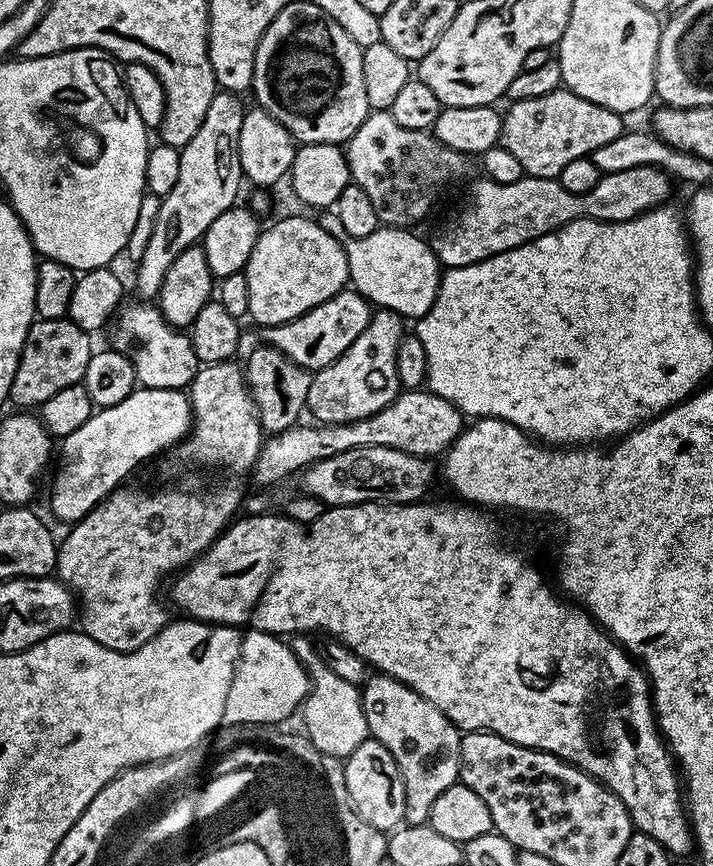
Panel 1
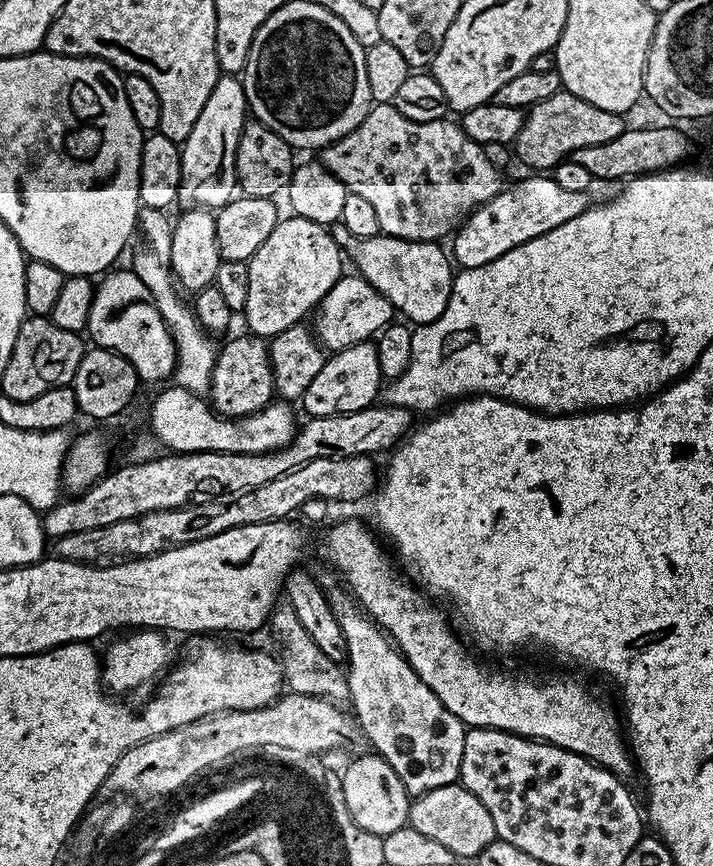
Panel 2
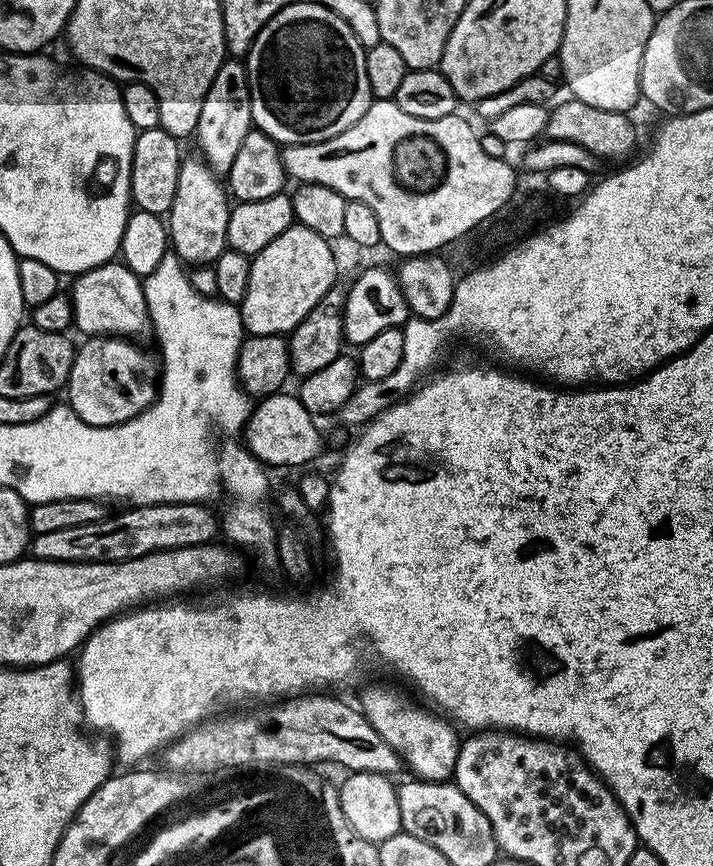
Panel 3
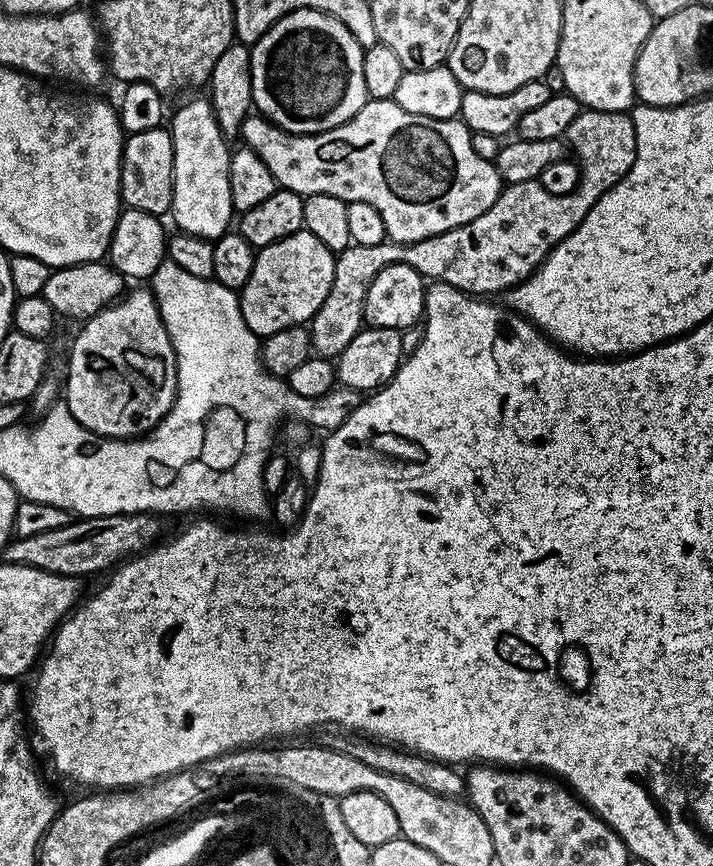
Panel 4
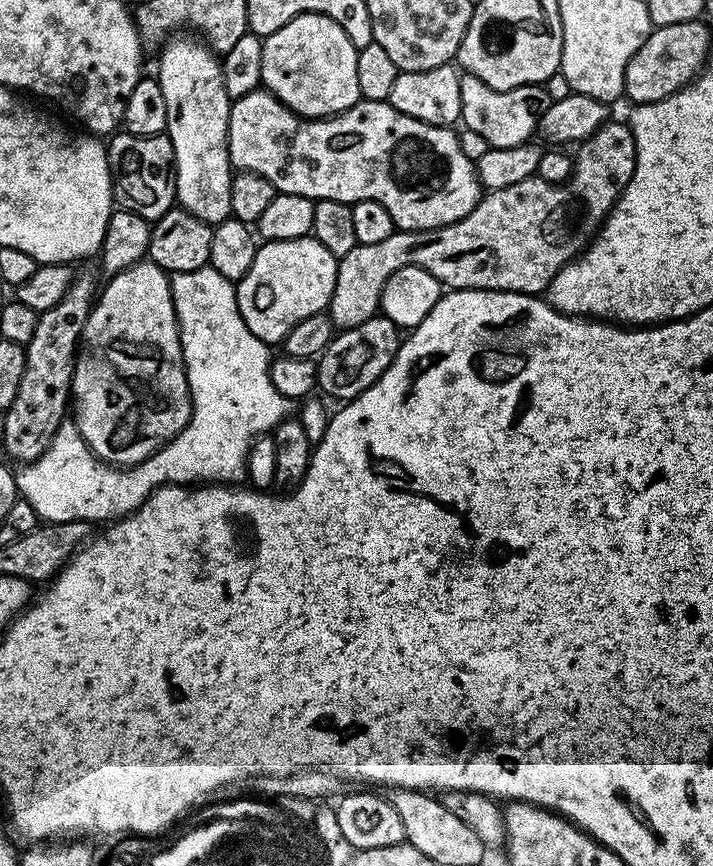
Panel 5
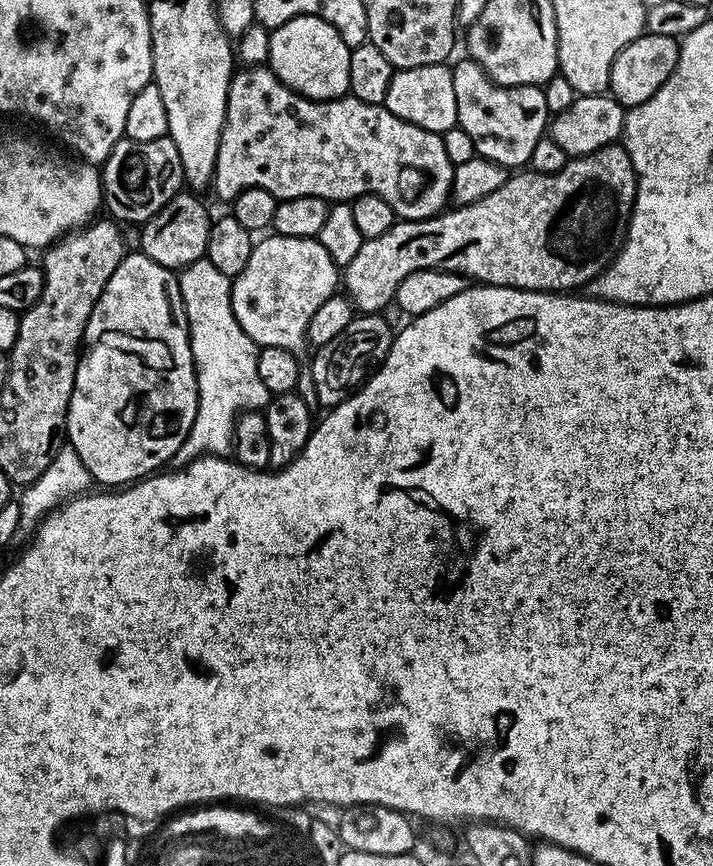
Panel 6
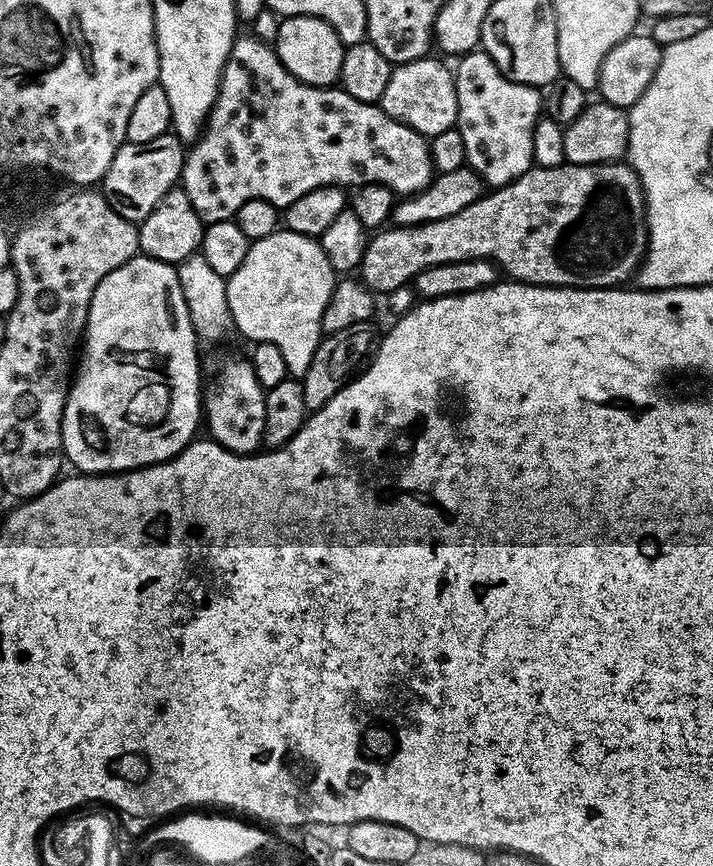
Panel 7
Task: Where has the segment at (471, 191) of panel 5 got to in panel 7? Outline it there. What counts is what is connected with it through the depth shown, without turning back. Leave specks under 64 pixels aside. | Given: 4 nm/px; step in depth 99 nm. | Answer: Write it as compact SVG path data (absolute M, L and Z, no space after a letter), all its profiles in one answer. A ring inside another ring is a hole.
M240 34L237 35L236 40L232 43L232 52L228 56L224 73L220 79L218 98L214 102L211 112L208 113L204 131L196 137L194 143L187 149L184 158L184 169L181 171L179 183L183 187L186 198L190 198L190 206L194 206L194 210L200 215L205 225L233 219L238 206L242 206L242 202L247 200L265 200L274 205L275 208L283 210L290 207L298 198L302 198L302 194L310 194L310 190L318 190L331 184L337 186L381 184L390 189L391 192L396 193L397 197L403 198L412 195L414 192L422 191L434 179L432 155L428 146L429 141L425 137L421 136L420 133L413 130L410 126L406 126L402 122L387 116L379 103L367 104L362 102L358 98L346 94L343 88L339 86L330 88L310 86L306 82L294 78L294 74L290 74L290 70L286 70L286 66L282 66L275 47L271 43L265 42L252 34L250 36Z

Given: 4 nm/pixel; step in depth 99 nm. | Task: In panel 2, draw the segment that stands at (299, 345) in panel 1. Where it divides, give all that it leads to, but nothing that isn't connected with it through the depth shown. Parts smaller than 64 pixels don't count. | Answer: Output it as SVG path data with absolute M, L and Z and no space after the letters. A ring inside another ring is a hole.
M341 275L340 281L324 295L315 313L316 338L329 353L341 352L355 344L371 341L394 320L391 302L381 292L374 290L374 286L370 286L370 282L366 282L363 276L351 275Z

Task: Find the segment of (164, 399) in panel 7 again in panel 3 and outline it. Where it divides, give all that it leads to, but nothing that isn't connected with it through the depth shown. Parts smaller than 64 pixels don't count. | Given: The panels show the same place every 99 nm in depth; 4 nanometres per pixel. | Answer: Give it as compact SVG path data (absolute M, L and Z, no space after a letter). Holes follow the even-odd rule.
M93 336L76 348L76 357L68 375L66 385L67 403L77 414L94 426L114 426L145 412L156 401L158 395L158 360L155 355L143 352L139 343L119 336Z

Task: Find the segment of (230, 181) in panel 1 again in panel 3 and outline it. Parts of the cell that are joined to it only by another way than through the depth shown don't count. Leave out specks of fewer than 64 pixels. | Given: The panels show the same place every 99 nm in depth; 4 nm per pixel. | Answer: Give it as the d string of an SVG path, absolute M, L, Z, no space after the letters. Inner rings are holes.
M225 59L224 65L214 74L214 82L210 82L210 94L206 94L206 102L202 102L202 114L198 117L194 138L200 142L199 155L217 174L226 174L242 147L242 141L248 132L253 131L252 107L250 106L250 90L248 89L248 70L239 59Z

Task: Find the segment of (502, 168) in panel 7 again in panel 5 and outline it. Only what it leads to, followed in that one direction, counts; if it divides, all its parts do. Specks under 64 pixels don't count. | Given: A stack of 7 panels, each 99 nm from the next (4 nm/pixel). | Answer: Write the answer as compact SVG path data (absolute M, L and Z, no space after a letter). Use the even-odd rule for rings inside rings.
M464 74L460 77L460 89L460 120L463 127L482 134L490 148L513 148L519 144L529 143L537 135L542 114L546 114L553 102L548 97L546 88L539 84L518 86L514 90L494 90L477 76Z

